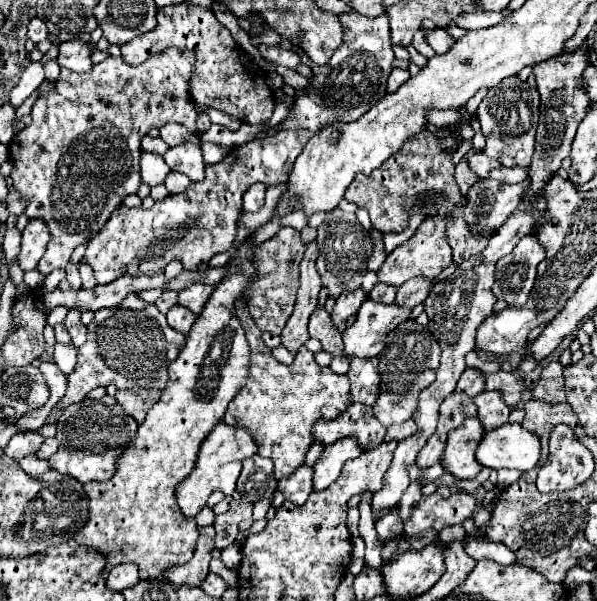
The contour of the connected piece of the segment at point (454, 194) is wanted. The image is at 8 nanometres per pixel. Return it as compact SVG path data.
M421 131L417 139L409 139L405 147L397 155L391 155L377 171L371 175L357 175L353 183L345 191L345 199L367 209L369 217L377 231L381 233L399 233L409 225L409 209L423 197L429 201L429 215L441 215L447 227L447 241L453 249L453 261L459 265L475 253L481 253L489 243L491 235L479 235L473 227L463 219L463 211L467 207L467 197L461 195L455 183L455 163L453 149L441 149L441 139L431 131Z

